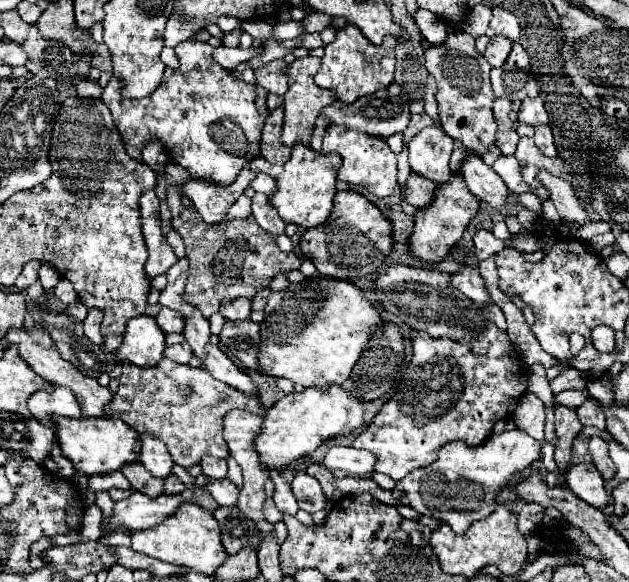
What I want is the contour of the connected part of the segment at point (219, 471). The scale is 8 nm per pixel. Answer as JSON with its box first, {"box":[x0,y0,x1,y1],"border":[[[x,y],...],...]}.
{"box":[199,455,227,479],"border":[[[203,455],[201,461],[199,461],[199,465],[201,465],[203,475],[207,475],[209,479],[223,479],[227,475],[227,463],[225,463],[225,459]]]}

